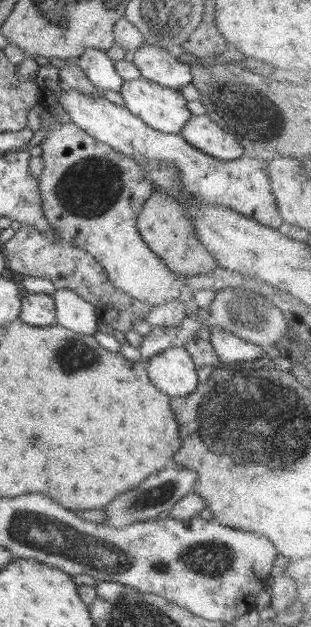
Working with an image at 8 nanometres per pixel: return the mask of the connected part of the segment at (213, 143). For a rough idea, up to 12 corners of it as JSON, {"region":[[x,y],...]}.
{"region":[[193,115],[182,136],[220,160],[244,156],[244,148],[208,115]]}

